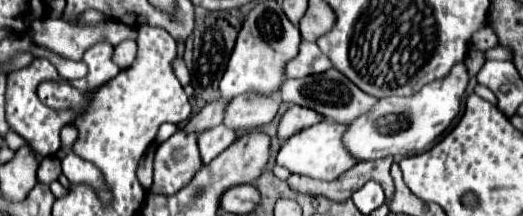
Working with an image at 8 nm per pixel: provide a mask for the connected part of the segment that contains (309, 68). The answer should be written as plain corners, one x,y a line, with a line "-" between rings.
302,41
300,43
300,53
286,63
284,77
294,79
294,77
316,75
316,73
322,73
322,71
326,71
330,67
332,67
330,59
326,55
322,55
322,51
318,49
316,43

